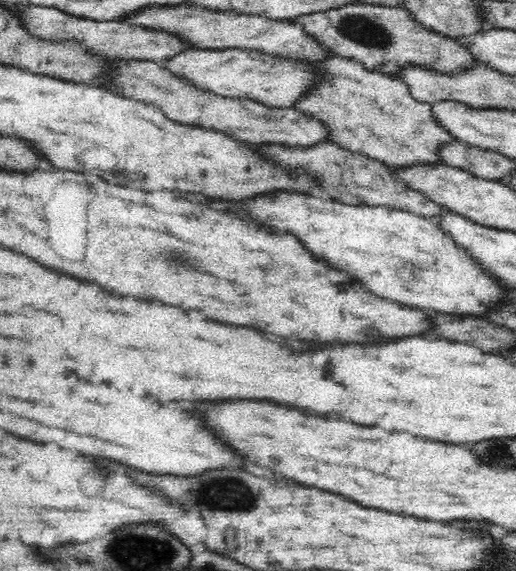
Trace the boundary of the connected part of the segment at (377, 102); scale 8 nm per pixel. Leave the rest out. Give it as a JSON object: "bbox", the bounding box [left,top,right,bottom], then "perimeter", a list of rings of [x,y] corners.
{"bbox":[293,55,457,168],"perimeter":[[[332,55],[323,63],[306,62],[322,69],[331,77],[331,80],[319,82],[319,86],[299,100],[293,107],[303,109],[317,119],[323,119],[331,131],[331,141],[359,154],[370,156],[372,159],[380,160],[387,167],[411,168],[411,167],[437,167],[446,165],[442,157],[443,148],[447,144],[457,142],[457,137],[451,135],[437,119],[433,112],[432,103],[424,103],[415,100],[411,95],[410,88],[403,79],[395,79],[379,72],[367,70],[363,64],[354,60],[347,60],[338,55]]]}

